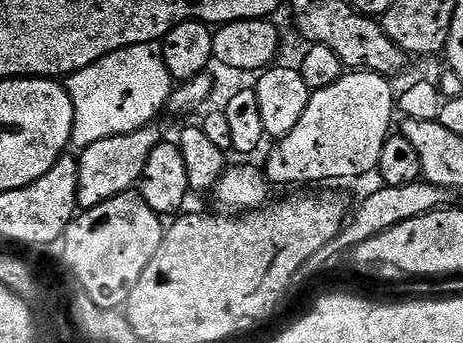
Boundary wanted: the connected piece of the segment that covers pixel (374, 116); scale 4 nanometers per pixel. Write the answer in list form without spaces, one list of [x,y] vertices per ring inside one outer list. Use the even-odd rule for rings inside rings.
[[[372,71],[344,73],[336,83],[320,91],[311,92],[311,100],[293,133],[278,140],[267,155],[265,174],[275,183],[327,183],[330,179],[359,179],[376,170],[381,159],[381,149],[387,136],[392,134],[391,118],[397,115],[397,95],[391,92],[392,80]]]

